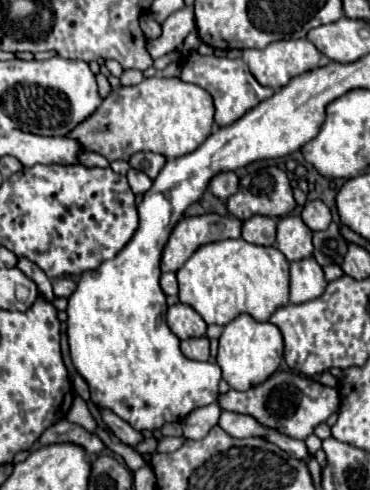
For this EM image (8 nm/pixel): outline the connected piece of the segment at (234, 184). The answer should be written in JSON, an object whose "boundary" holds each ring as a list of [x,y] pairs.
{"boundary":[[[219,172],[219,174],[215,174],[215,176],[211,178],[209,188],[211,188],[211,192],[213,192],[215,196],[219,196],[219,198],[225,200],[227,196],[231,196],[231,194],[237,192],[237,188],[239,188],[239,178],[237,178],[235,172]]]}

